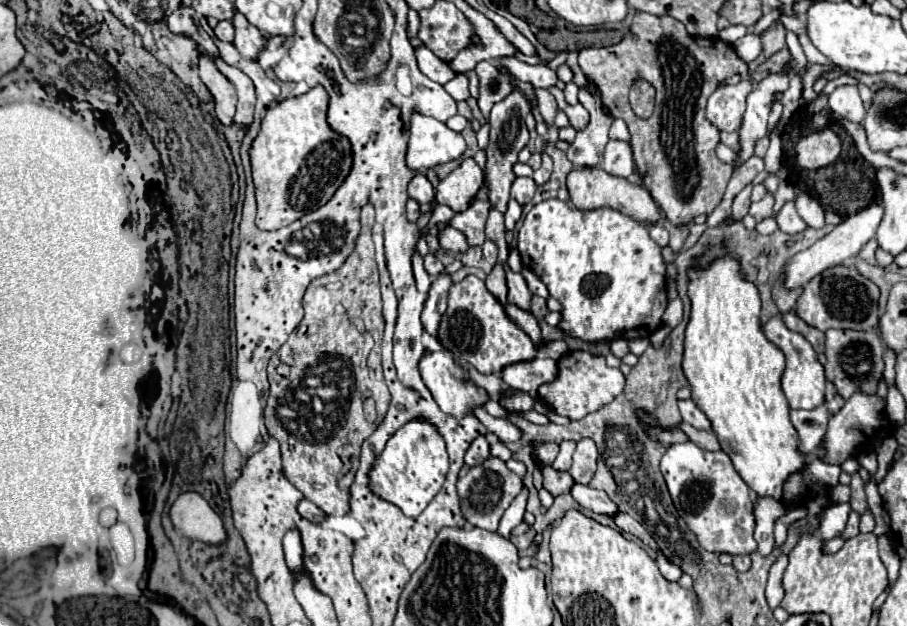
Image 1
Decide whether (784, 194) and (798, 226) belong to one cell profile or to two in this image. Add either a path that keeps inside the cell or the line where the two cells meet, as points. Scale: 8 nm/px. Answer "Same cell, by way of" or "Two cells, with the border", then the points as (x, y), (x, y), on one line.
Two cells, with the border (776, 218), (777, 214), (782, 210), (782, 207), (786, 203), (794, 201)

